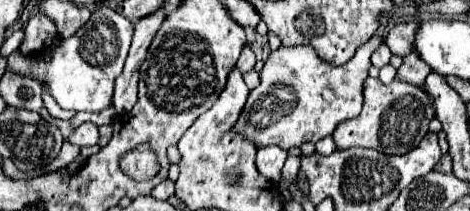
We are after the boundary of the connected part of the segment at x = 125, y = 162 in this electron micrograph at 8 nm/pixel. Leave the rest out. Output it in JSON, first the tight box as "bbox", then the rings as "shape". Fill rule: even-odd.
{"bbox":[118,143,160,181],"shape":[[[142,143],[142,145],[134,147],[132,151],[128,151],[126,155],[122,155],[118,159],[118,165],[134,181],[152,179],[160,171],[156,155],[148,143]]]}

